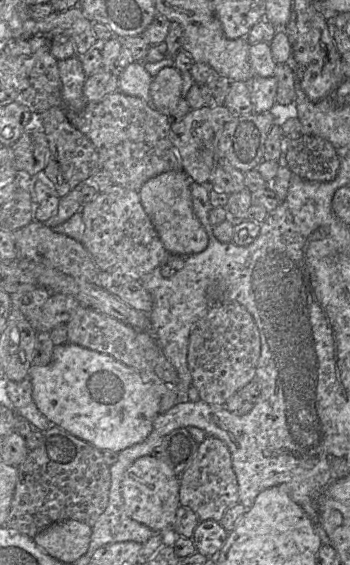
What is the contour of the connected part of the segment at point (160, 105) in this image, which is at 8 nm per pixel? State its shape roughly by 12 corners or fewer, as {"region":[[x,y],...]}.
{"region":[[162,68],[150,85],[151,105],[171,113],[182,92],[181,72]]}

